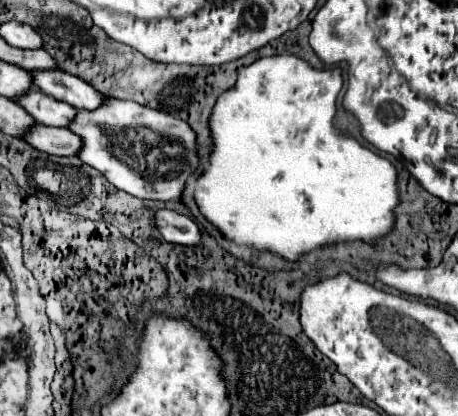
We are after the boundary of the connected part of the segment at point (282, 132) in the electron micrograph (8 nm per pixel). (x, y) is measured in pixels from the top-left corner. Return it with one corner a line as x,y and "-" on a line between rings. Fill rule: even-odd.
273,55
273,57
261,57
255,63
251,63
249,67
243,67
239,71
237,83
233,89
225,91
213,109
211,115
211,131
213,131
213,153
211,153
211,165
205,171
205,175
199,177
197,185
195,185
195,201
201,209
201,213
221,229
221,233
231,239
233,243
239,245
251,245
255,249
269,249
273,253
279,253
283,259
295,261
297,257
309,253
311,249
319,249
323,245
333,245
345,239
361,239
361,241
373,241
373,239
381,239
385,233
389,233
389,229
395,223
393,217
393,209
399,205
399,193
397,193
397,171
395,167
379,157
377,153
373,153
371,149
359,145
355,139
339,133
333,127
333,115
337,111
335,107
335,99
339,95
343,87
343,77
341,77
341,69
311,69
303,59
295,57
295,55

